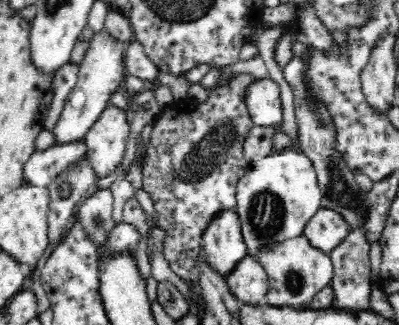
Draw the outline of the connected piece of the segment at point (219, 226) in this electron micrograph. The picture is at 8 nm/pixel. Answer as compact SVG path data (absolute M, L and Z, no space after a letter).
M235 207L219 210L203 230L201 252L212 269L226 276L247 255L240 215Z

